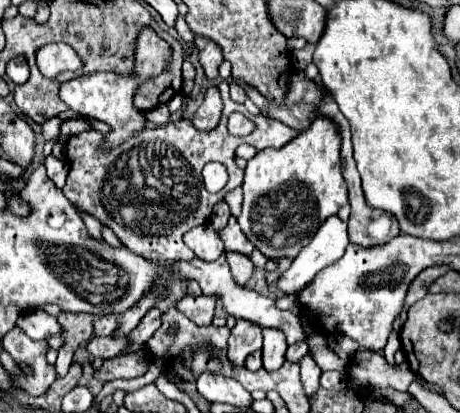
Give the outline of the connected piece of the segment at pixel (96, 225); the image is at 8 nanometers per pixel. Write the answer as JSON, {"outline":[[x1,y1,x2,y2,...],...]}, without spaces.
{"outline":[[81,213,81,219,83,219,83,223,85,223,85,227,93,239,103,239,103,235,101,235,103,225,97,219,91,219,91,215,83,215,83,213]]}

